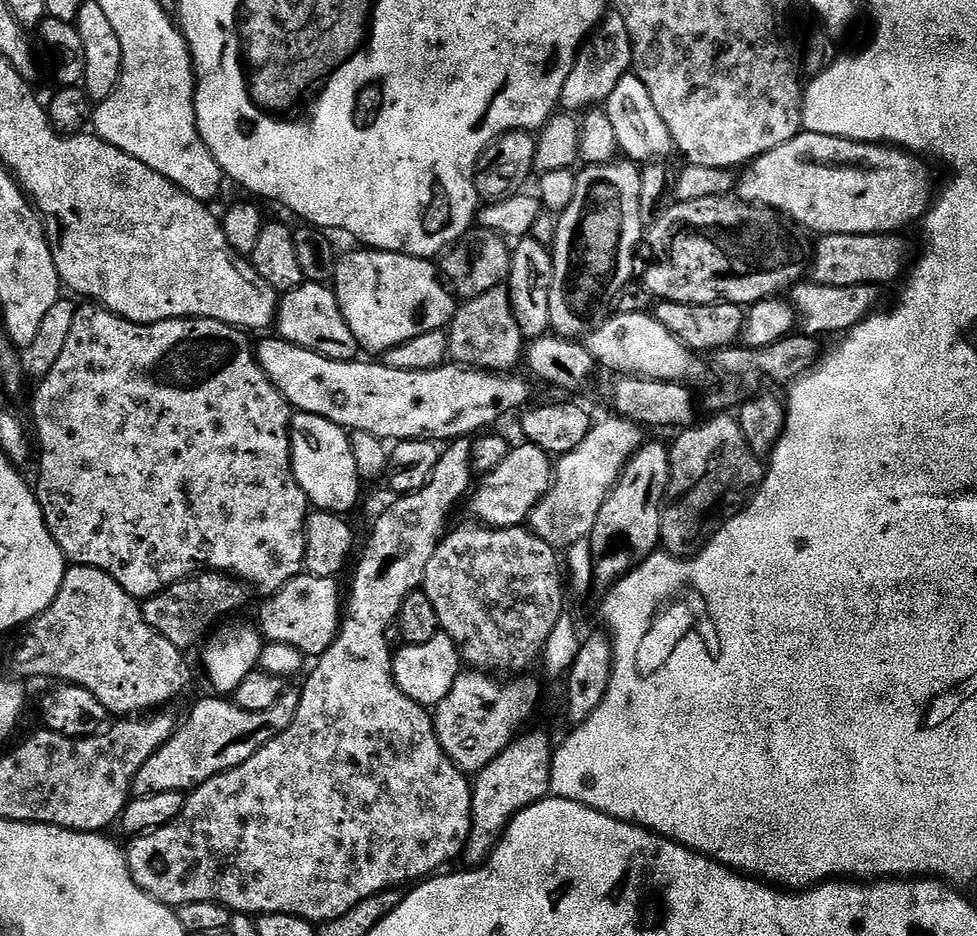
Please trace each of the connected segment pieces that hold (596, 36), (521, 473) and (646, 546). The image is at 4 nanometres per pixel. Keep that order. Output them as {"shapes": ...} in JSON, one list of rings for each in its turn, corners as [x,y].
{"shapes":[[[[615,14],[605,15],[598,27],[588,33],[588,39],[577,48],[568,65],[566,82],[562,82],[559,107],[565,113],[580,114],[607,101],[612,87],[629,71],[630,49],[627,43],[626,22]]],[[[527,442],[509,447],[506,458],[498,462],[494,471],[487,473],[484,480],[475,485],[471,493],[472,512],[481,525],[490,528],[518,528],[527,521],[536,503],[548,492],[554,471],[553,457],[538,446]]],[[[641,443],[639,450],[632,459],[620,469],[620,476],[602,502],[596,515],[590,537],[590,551],[592,553],[592,575],[604,586],[611,585],[621,576],[637,568],[648,556],[657,551],[660,544],[660,509],[666,496],[668,487],[668,453],[669,449],[660,444]]]]}

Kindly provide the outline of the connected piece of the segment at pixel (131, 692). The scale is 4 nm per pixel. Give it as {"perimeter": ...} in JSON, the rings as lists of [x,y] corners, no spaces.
{"perimeter":[[[78,564],[69,567],[62,578],[62,586],[58,590],[58,598],[54,598],[54,602],[36,616],[26,625],[23,625],[20,637],[16,640],[16,645],[12,648],[12,672],[11,675],[16,678],[25,676],[28,680],[44,680],[49,676],[50,679],[56,680],[52,682],[63,682],[66,684],[77,684],[86,690],[90,690],[90,694],[94,694],[94,698],[98,698],[98,702],[102,702],[102,706],[106,706],[106,710],[116,718],[132,718],[137,714],[148,714],[153,710],[163,709],[168,706],[171,700],[176,700],[188,688],[188,683],[192,680],[192,672],[188,669],[188,664],[184,661],[185,653],[181,649],[176,648],[172,642],[166,642],[166,638],[162,638],[162,634],[158,634],[144,621],[143,607],[137,602],[133,596],[126,594],[126,590],[122,590],[122,586],[118,582],[114,582],[114,578],[110,578],[110,574],[106,574],[97,568],[91,568],[88,564]]]}

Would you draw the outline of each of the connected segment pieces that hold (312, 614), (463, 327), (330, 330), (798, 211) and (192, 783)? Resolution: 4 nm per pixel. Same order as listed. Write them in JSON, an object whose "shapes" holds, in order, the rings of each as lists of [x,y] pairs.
{"shapes":[[[[301,574],[295,576],[282,590],[265,599],[260,608],[258,631],[269,644],[285,643],[306,658],[318,658],[336,640],[342,623],[342,596],[333,578]]],[[[504,286],[486,290],[486,294],[478,294],[478,298],[473,300],[463,301],[457,307],[452,316],[452,323],[448,325],[446,331],[448,333],[448,355],[451,363],[466,368],[474,368],[481,372],[511,373],[515,369],[512,367],[521,363],[522,353],[526,347],[526,337],[518,330],[518,324],[514,322],[508,290]]],[[[305,282],[294,290],[283,293],[279,297],[274,328],[277,328],[279,339],[290,342],[294,346],[302,346],[302,350],[310,350],[314,354],[322,354],[322,358],[331,360],[356,360],[358,345],[350,326],[346,326],[346,318],[342,318],[342,310],[336,301],[336,293],[327,283],[313,284]]],[[[802,130],[790,138],[790,142],[751,161],[739,173],[741,176],[735,181],[734,189],[736,188],[735,195],[745,204],[770,208],[793,225],[801,224],[820,236],[883,236],[899,233],[899,228],[906,227],[911,220],[919,221],[928,211],[934,199],[934,187],[932,188],[932,176],[924,164],[927,163],[921,157],[906,152],[903,148],[887,144],[863,144],[857,140]]],[[[286,690],[278,698],[278,702],[274,702],[274,706],[270,706],[270,710],[258,710],[257,712],[247,712],[229,701],[227,704],[224,701],[227,699],[224,698],[216,699],[220,700],[198,701],[196,709],[189,714],[188,721],[185,724],[183,721],[172,733],[172,737],[138,770],[138,774],[132,783],[132,792],[136,796],[153,796],[163,792],[187,794],[202,782],[206,782],[242,762],[246,762],[246,758],[250,758],[258,749],[266,746],[266,742],[270,742],[275,736],[282,734],[282,730],[286,730],[290,726],[290,722],[294,720],[294,714],[298,710],[300,693],[296,690],[293,690],[293,692],[292,690]]]]}

